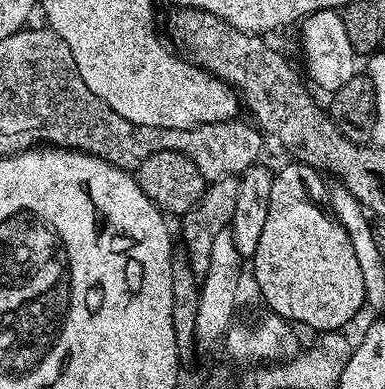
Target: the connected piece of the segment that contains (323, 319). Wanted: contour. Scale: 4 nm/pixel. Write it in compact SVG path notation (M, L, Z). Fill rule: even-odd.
M289 161L289 164L281 172L278 170L274 174L273 184L271 185L271 205L267 205L267 222L263 225L263 234L259 237L259 245L255 249L253 256L251 256L253 279L257 282L257 287L261 290L262 297L265 298L266 308L294 325L302 323L303 326L310 327L313 333L345 329L345 326L360 313L361 307L364 308L366 306L363 272L360 271L359 261L355 258L355 247L351 245L351 237L347 237L343 225L339 225L332 214L322 206L327 199L327 189L321 179L323 179L322 172L318 171L316 167L308 167L306 163L298 163L296 161Z

